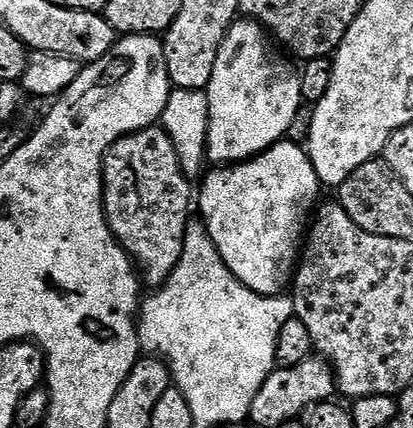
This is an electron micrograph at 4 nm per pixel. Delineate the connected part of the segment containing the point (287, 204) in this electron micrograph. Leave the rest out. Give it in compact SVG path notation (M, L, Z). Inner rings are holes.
M284 140L276 142L255 158L212 171L204 180L203 187L200 190L198 187L197 210L203 213L200 214L201 220L207 226L221 260L233 272L233 276L237 276L237 280L241 280L241 284L253 292L270 298L282 295L286 291L283 289L292 285L309 230L309 219L320 201L321 183L310 156L298 141Z

